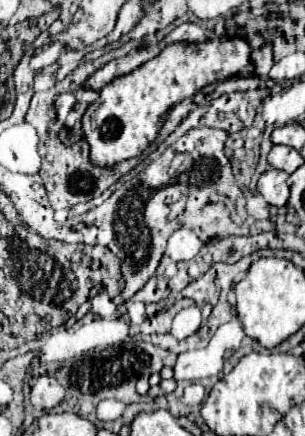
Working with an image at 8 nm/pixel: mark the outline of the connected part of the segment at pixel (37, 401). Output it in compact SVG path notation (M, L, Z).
M41 375L35 379L31 389L31 405L39 411L49 411L65 399L65 387L51 375Z

